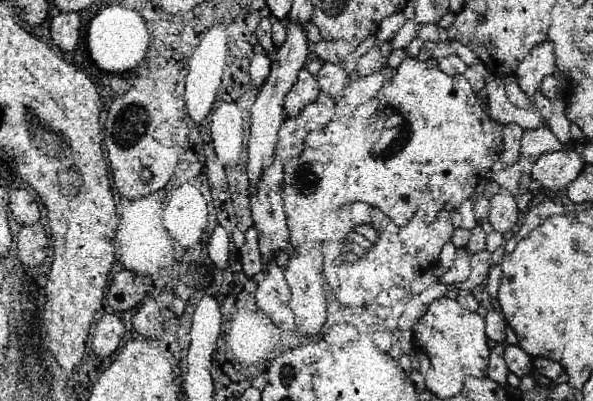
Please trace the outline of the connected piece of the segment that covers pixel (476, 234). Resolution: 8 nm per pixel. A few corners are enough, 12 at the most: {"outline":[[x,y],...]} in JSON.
{"outline":[[480,226],[472,228],[470,242],[464,248],[466,254],[484,250],[486,234]]}

